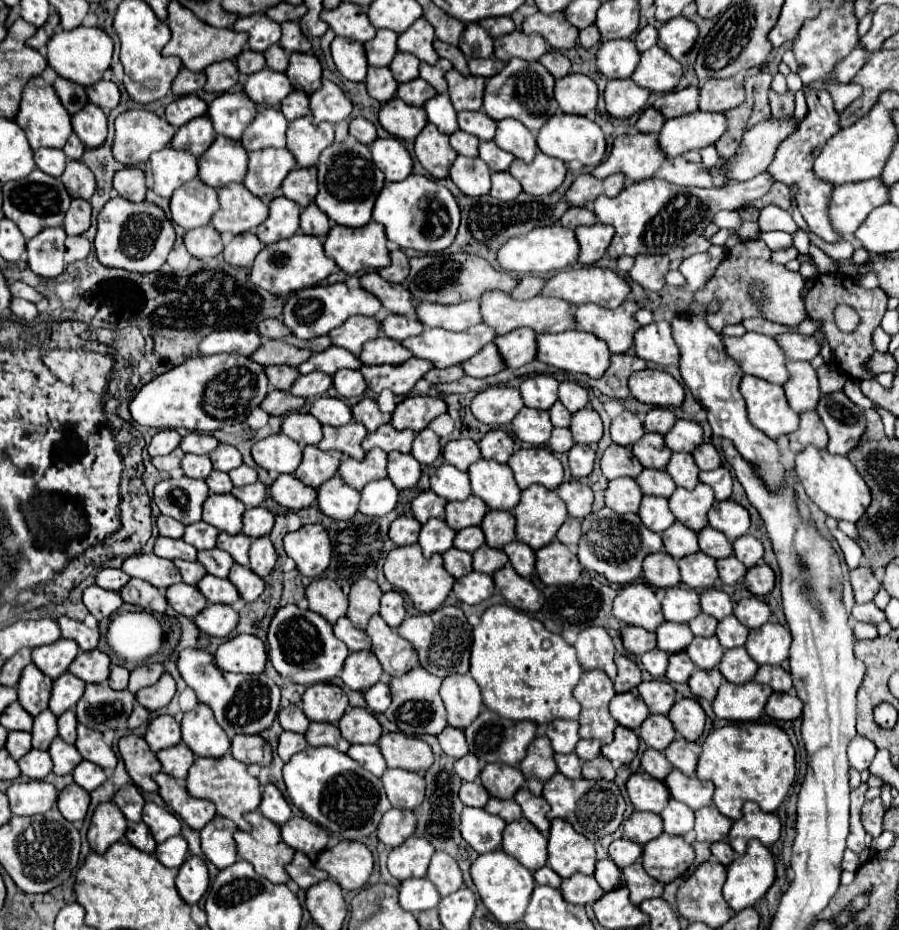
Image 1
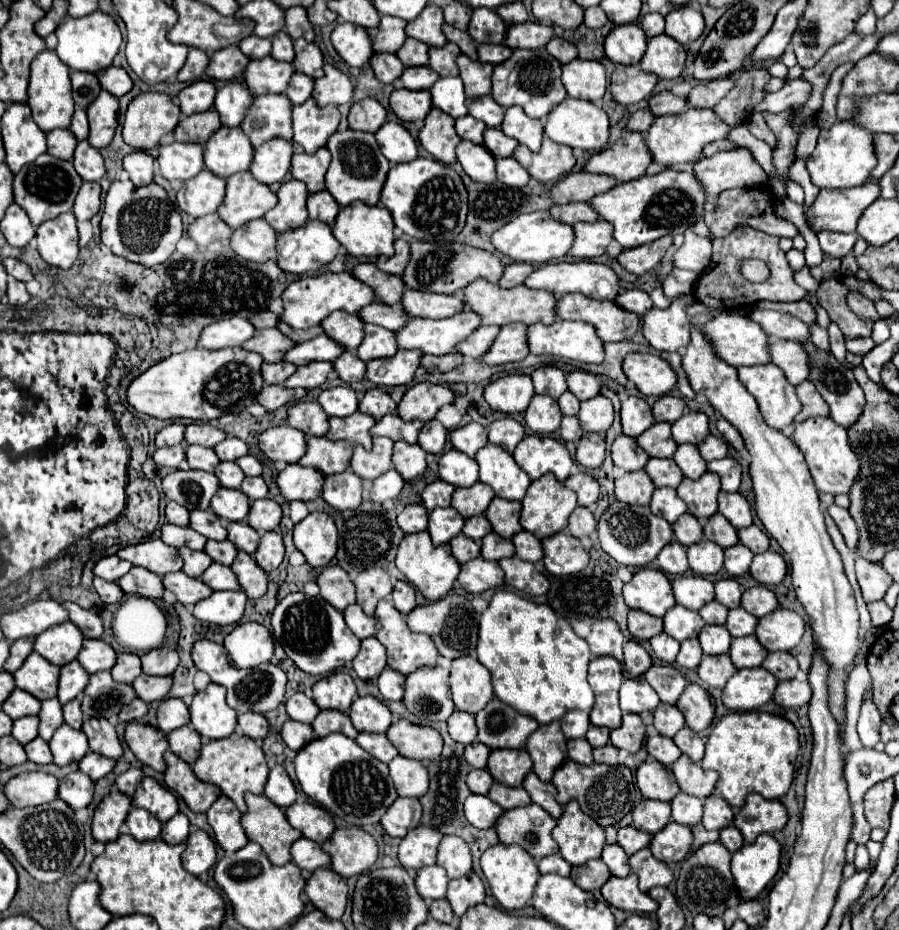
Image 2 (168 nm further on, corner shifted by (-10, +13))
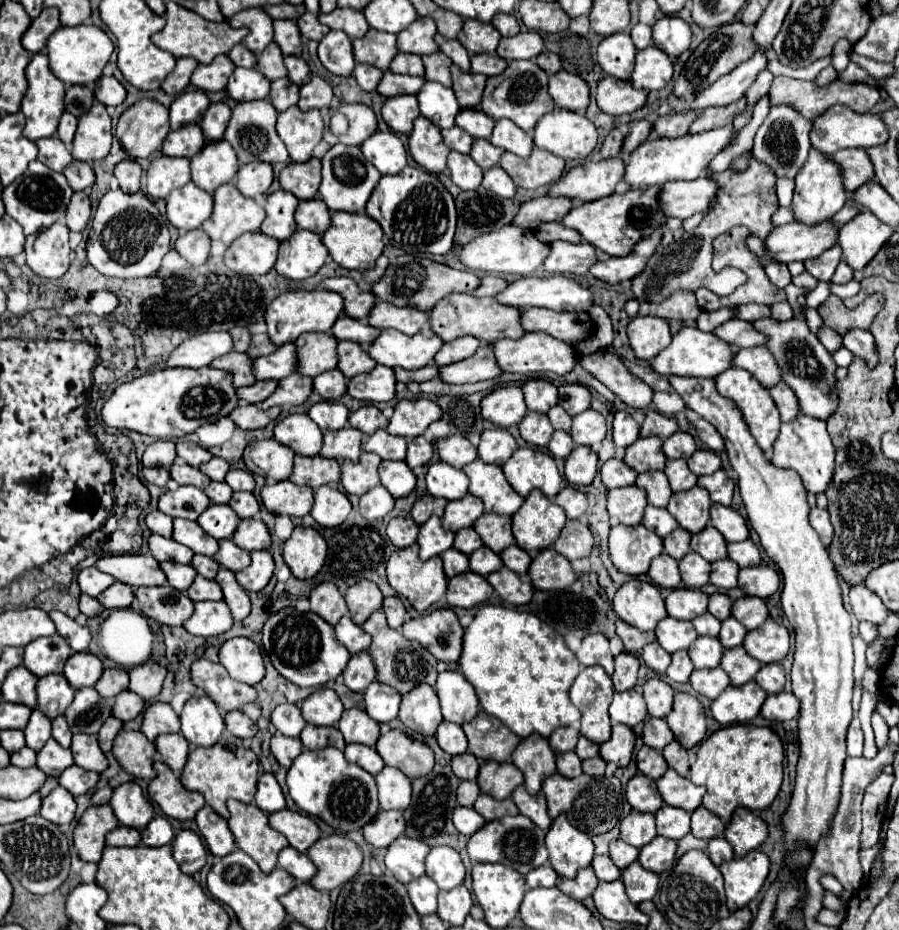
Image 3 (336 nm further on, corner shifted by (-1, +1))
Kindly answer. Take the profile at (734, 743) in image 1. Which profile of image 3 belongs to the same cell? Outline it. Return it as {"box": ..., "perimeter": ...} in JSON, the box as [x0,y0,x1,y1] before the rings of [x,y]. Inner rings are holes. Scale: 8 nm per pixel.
{"box":[689,724,783,822],"perimeter":[[[753,724],[725,726],[701,742],[697,760],[691,764],[689,778],[693,784],[707,788],[703,806],[717,814],[723,822],[729,822],[733,810],[739,806],[763,810],[775,800],[783,780],[783,758],[783,742],[771,728]]]}

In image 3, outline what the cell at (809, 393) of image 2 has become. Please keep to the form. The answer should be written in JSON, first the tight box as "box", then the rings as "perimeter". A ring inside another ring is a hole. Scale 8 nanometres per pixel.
{"box":[769,382,801,422],"perimeter":[[[779,382],[775,388],[769,390],[769,394],[773,396],[773,400],[775,400],[777,408],[779,408],[781,422],[791,422],[801,414],[799,400],[797,400],[795,392],[791,392],[791,388],[787,388],[787,384]]]}

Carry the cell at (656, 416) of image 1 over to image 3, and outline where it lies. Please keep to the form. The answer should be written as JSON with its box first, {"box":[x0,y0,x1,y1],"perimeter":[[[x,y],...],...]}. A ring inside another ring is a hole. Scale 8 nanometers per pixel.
{"box":[641,410,677,440],"perimeter":[[[649,410],[645,422],[641,424],[641,436],[659,436],[661,440],[665,440],[675,432],[677,432],[677,420],[671,416],[663,416],[655,410]]]}

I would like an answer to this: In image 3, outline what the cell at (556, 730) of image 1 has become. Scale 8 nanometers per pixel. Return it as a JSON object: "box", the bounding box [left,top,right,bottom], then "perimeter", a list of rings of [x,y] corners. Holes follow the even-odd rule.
{"box":[549,726,579,754],"perimeter":[[[559,726],[559,728],[555,728],[553,734],[549,736],[549,744],[551,744],[551,750],[553,750],[553,752],[561,754],[561,752],[575,750],[577,738],[579,738],[579,732],[577,732],[573,726]]]}

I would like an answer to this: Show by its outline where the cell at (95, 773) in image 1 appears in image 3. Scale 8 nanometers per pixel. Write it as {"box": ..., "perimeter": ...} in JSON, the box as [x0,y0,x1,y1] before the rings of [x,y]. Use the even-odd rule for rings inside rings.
{"box":[59,766,99,796],"perimeter":[[[71,766],[67,768],[61,776],[59,776],[59,784],[63,788],[67,788],[73,796],[81,796],[85,792],[89,792],[91,788],[95,788],[99,782],[99,774],[83,770],[79,766]]]}

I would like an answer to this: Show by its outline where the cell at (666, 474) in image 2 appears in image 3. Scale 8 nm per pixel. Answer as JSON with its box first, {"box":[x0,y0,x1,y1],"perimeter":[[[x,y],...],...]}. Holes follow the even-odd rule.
{"box":[637,472,671,506],"perimeter":[[[643,472],[637,476],[637,486],[643,488],[647,492],[647,500],[653,506],[667,506],[669,498],[671,498],[671,488],[669,488],[669,480],[663,472]]]}

